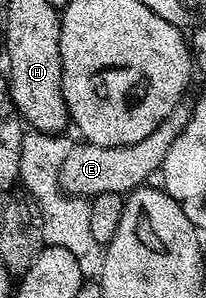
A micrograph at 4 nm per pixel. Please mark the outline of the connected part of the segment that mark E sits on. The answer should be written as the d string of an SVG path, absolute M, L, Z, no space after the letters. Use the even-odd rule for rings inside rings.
M189 104L177 105L172 111L172 115L168 115L168 119L164 119L164 123L160 123L160 127L156 127L156 131L152 131L152 135L148 135L148 139L140 139L140 143L132 143L124 147L104 147L89 143L75 144L63 166L60 167L61 190L71 198L89 199L105 193L129 195L134 190L143 188L148 175L151 175L152 171L161 169L164 155L168 155L168 147L172 147L172 143L176 143L180 131L184 131L190 118L190 110Z

